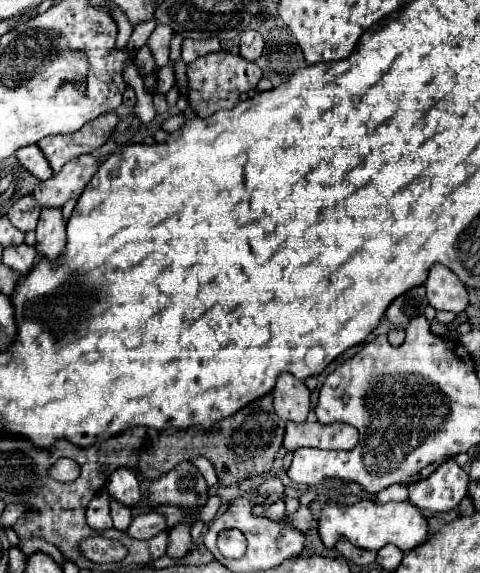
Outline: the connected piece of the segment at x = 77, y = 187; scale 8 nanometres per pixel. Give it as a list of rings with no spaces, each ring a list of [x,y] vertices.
[[[91,154],[73,158],[59,174],[53,174],[47,182],[41,182],[31,196],[39,202],[41,208],[61,208],[67,200],[81,196],[95,170],[97,160]]]

